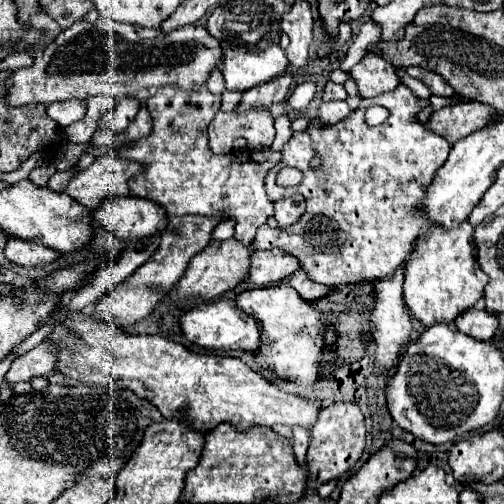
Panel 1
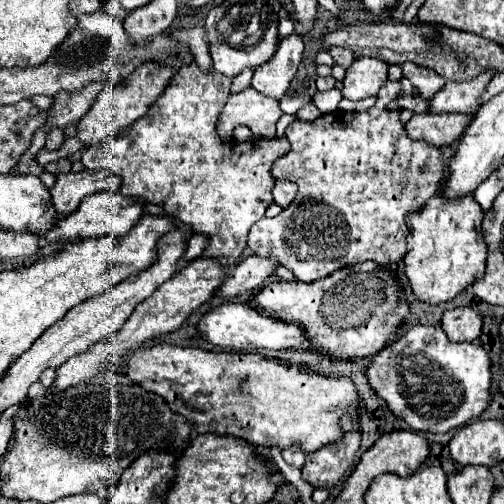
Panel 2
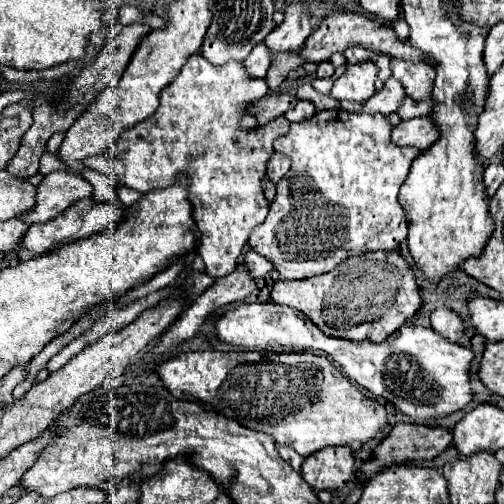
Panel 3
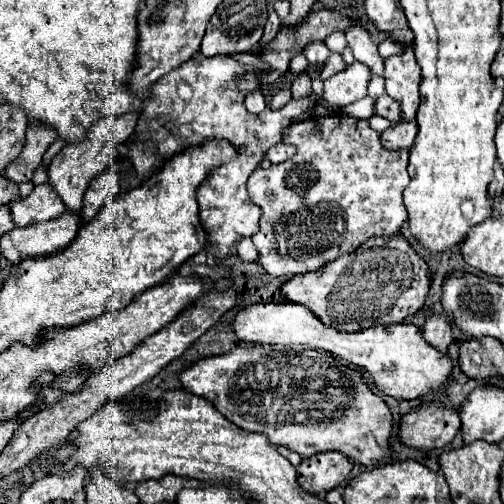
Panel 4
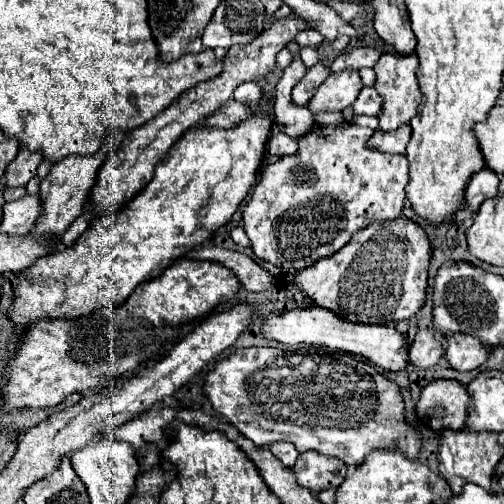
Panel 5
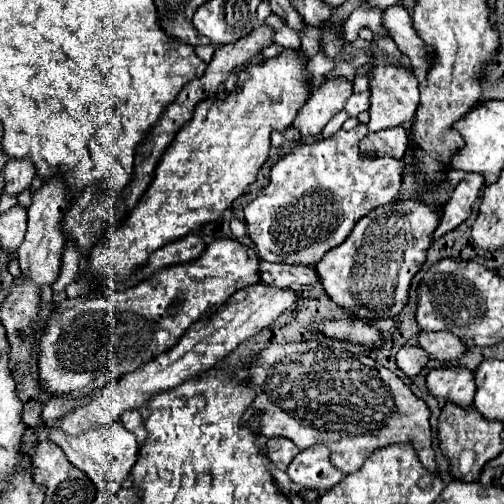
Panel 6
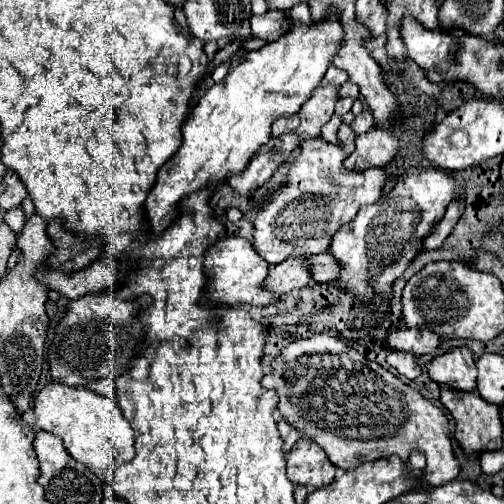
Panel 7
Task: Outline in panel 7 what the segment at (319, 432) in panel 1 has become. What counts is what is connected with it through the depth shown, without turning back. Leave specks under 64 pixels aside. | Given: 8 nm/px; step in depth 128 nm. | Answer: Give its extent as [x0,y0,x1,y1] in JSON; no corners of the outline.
[288,438,336,488]

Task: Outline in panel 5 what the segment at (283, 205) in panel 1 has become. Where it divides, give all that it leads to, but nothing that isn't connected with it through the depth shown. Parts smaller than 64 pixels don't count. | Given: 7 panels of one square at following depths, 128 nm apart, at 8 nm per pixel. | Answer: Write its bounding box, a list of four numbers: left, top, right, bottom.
[268,132,298,156]

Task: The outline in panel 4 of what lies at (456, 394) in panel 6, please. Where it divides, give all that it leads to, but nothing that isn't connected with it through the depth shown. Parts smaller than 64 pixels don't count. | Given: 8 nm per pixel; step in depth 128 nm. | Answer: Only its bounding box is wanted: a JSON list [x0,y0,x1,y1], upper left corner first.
[398,404,460,450]

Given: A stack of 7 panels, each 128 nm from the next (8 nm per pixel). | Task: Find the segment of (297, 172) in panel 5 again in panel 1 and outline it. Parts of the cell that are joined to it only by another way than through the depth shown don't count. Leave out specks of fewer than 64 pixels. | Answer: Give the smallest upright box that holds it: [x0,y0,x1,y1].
[254,84,452,286]

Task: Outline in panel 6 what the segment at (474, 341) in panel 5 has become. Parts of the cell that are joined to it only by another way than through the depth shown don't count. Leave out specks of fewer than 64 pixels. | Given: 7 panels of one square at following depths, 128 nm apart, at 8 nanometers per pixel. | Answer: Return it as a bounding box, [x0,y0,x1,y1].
[418,332,466,362]

